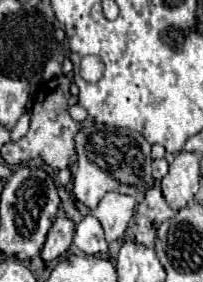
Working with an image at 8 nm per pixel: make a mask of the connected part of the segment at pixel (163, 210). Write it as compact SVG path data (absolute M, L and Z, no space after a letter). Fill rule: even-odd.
M151 186L143 200L137 204L135 208L135 216L129 224L129 228L133 230L135 234L135 240L145 244L147 248L153 248L153 242L155 242L155 232L157 228L161 226L161 222L173 218L175 212L167 206L163 194L161 194L161 188L159 186Z

